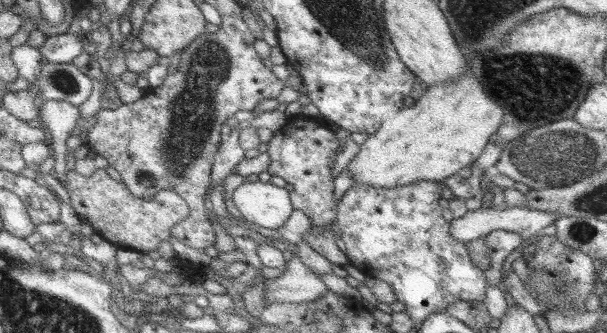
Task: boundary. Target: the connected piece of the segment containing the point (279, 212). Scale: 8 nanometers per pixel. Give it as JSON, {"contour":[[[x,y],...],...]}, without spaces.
{"contour":[[[260,181],[237,186],[231,194],[231,200],[245,222],[269,230],[277,231],[283,227],[292,210],[284,187]]]}

